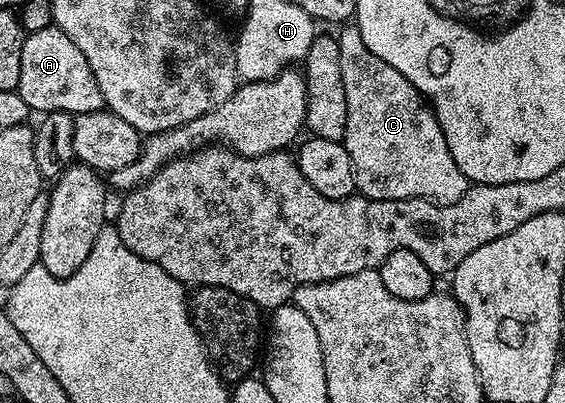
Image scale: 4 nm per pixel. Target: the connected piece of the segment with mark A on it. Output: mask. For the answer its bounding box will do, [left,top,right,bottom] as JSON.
[17,26,105,114]

